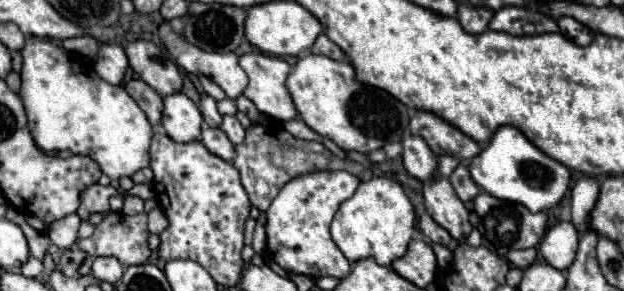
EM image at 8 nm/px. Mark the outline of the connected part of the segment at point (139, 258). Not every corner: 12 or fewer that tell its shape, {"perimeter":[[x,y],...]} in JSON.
{"perimeter":[[107,212],[77,248],[113,256],[123,266],[145,264],[147,214]]}

